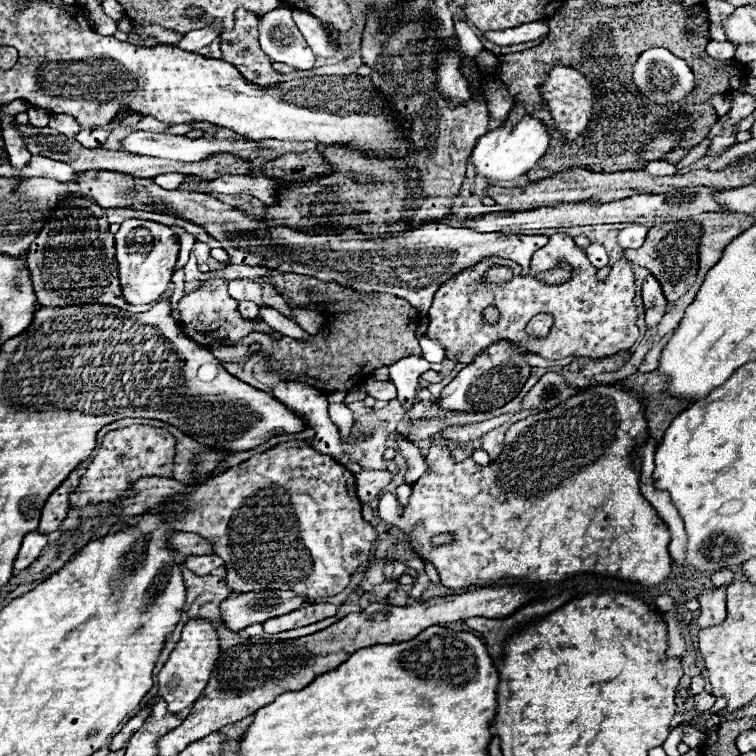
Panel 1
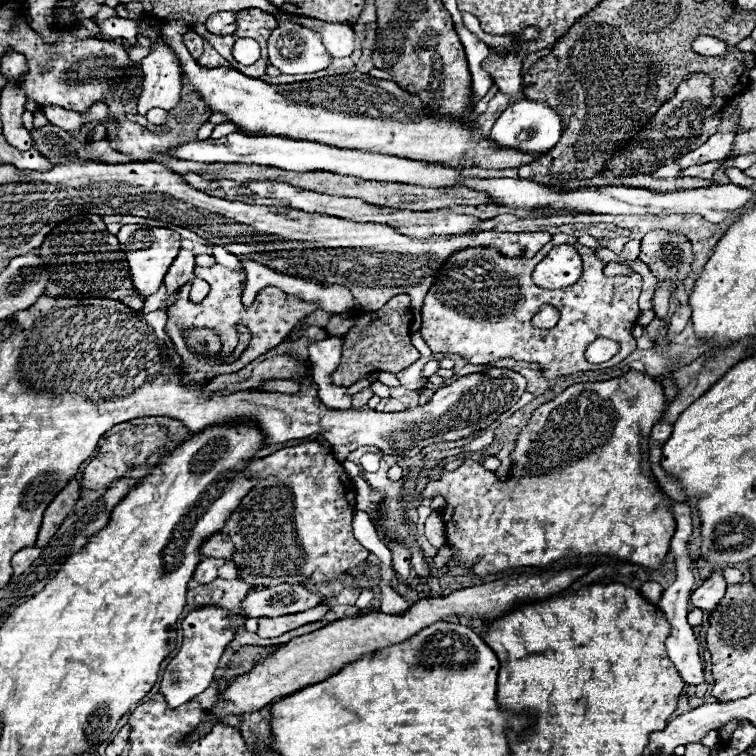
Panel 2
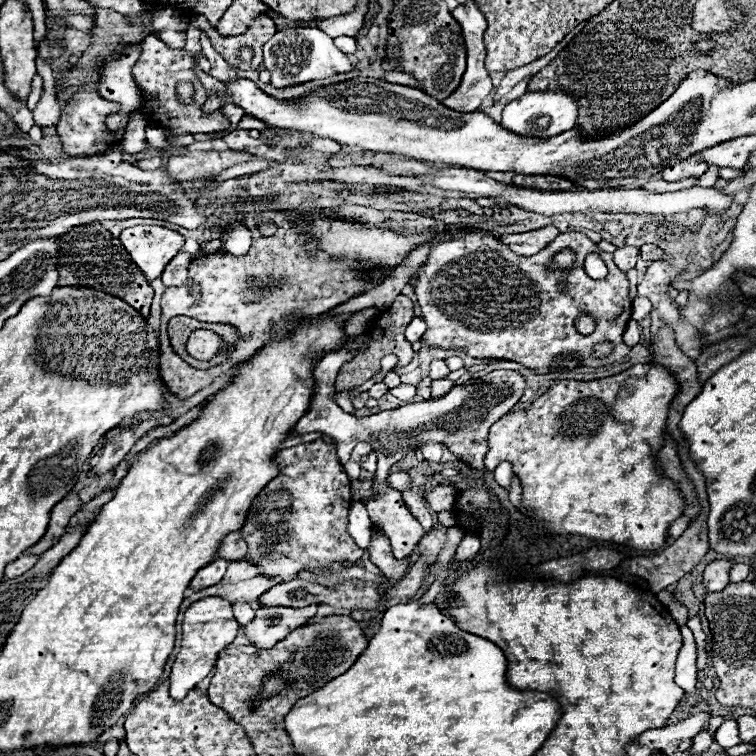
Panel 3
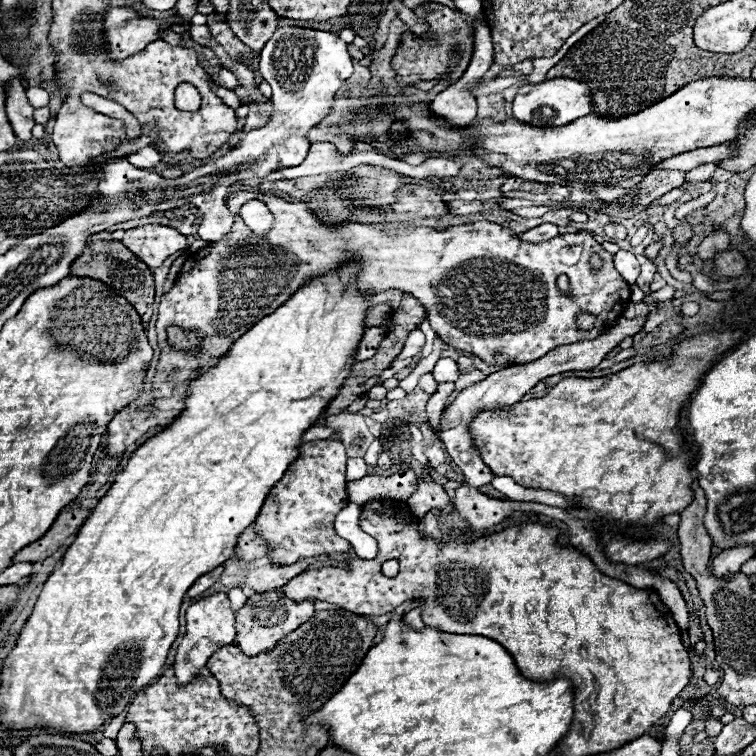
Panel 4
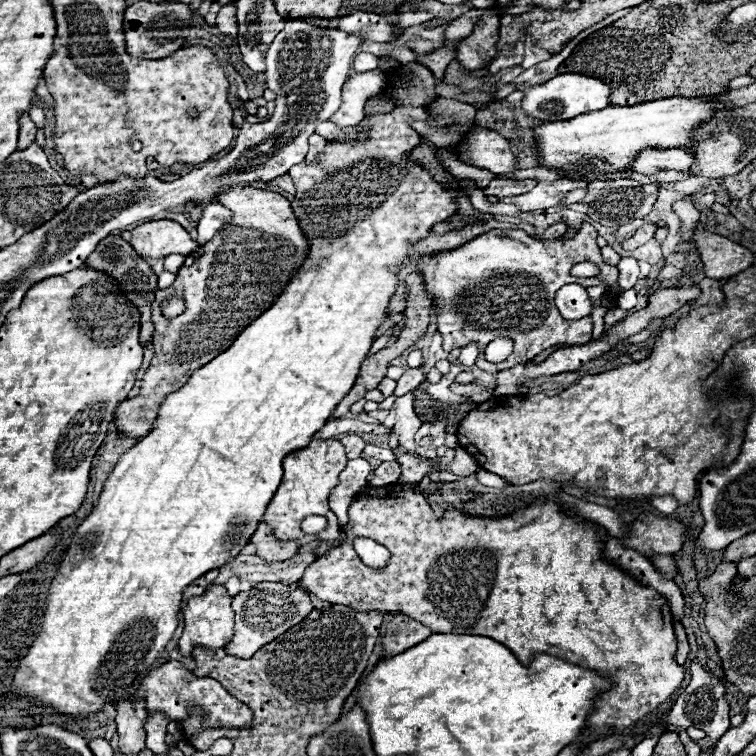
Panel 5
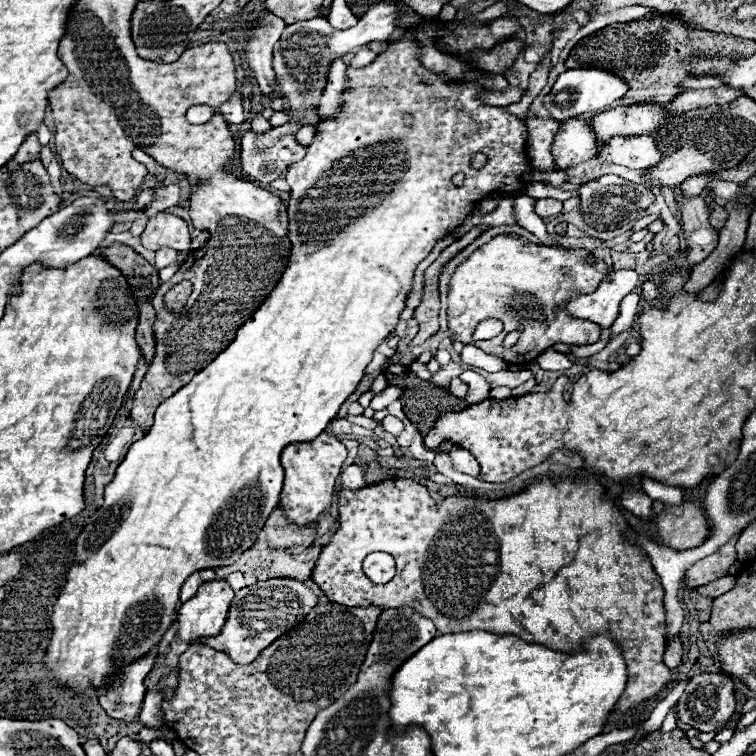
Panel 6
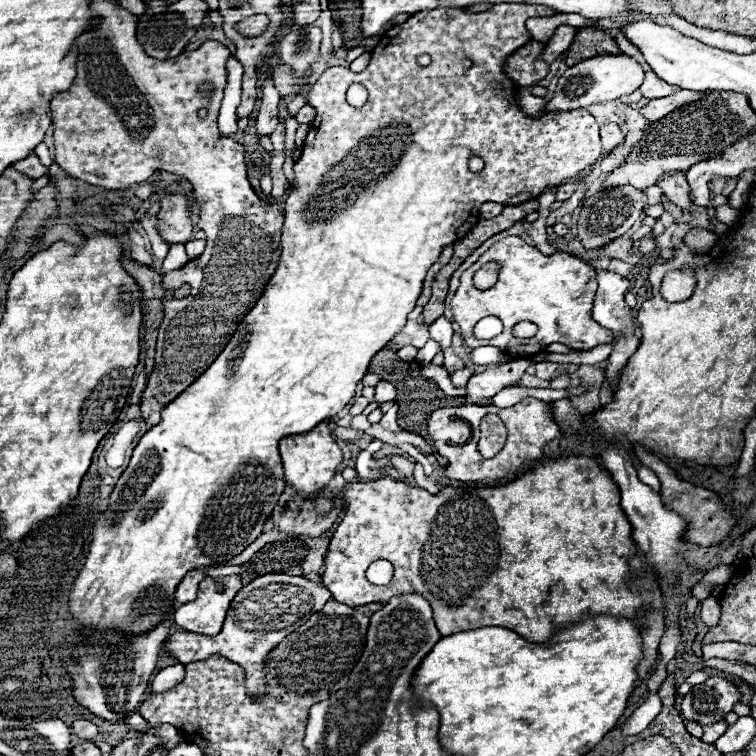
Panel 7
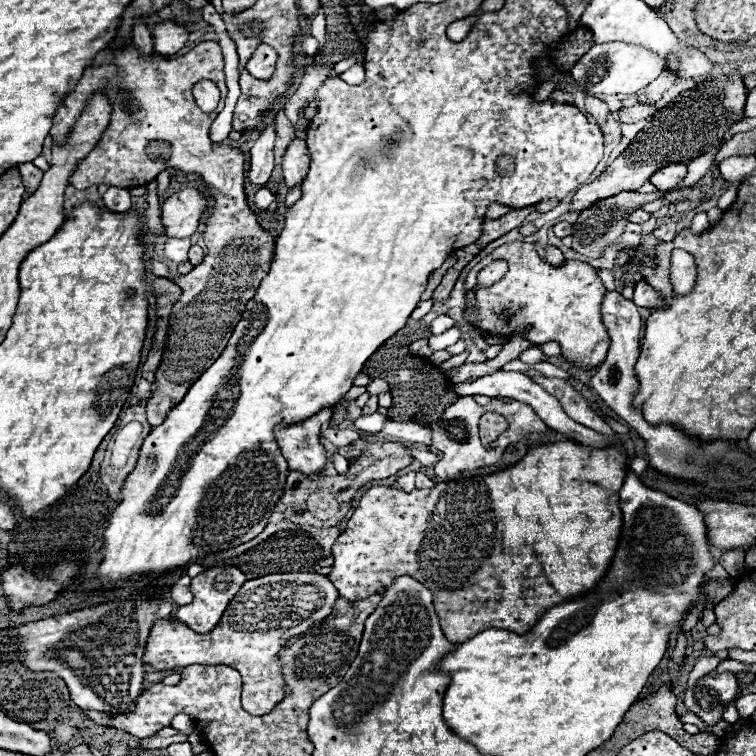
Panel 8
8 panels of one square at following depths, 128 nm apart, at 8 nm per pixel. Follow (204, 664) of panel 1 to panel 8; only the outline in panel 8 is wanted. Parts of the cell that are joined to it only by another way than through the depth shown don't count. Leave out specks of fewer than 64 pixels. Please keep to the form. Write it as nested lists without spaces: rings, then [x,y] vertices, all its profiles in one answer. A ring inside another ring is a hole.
[[[208,568],[206,572],[192,578],[192,594],[194,600],[188,606],[180,606],[176,612],[176,620],[184,622],[198,634],[206,634],[216,628],[220,616],[224,614],[228,602],[236,596],[240,586],[246,582],[246,576],[234,568]],[[226,580],[226,588],[216,590],[216,584]]]

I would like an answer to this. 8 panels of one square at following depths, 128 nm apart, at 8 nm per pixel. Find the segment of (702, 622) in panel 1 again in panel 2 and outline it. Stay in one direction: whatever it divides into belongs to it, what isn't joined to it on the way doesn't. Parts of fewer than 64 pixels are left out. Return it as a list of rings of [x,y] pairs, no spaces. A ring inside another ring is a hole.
[[[714,572],[700,588],[694,590],[692,604],[696,608],[704,608],[712,612],[718,606],[718,602],[724,598],[724,592],[726,592],[726,582],[720,572]]]

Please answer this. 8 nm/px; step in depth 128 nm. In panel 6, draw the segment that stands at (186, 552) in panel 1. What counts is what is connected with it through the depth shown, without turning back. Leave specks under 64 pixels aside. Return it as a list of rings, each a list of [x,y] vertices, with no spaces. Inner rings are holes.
[[[274,508],[274,512],[270,514],[270,518],[266,520],[266,524],[262,528],[264,538],[272,548],[288,550],[290,554],[300,554],[308,546],[312,546],[314,534],[316,534],[316,522],[306,528],[298,528],[294,524],[284,522],[284,520],[286,518],[280,512],[280,508]]]

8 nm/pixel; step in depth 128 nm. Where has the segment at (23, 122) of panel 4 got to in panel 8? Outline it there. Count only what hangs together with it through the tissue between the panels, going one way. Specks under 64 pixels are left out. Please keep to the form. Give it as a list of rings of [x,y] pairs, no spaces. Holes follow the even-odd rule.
[[[24,162],[18,166],[20,174],[22,174],[22,180],[24,180],[24,186],[28,192],[34,192],[38,186],[40,186],[40,180],[42,180],[42,170],[36,168],[32,162]]]

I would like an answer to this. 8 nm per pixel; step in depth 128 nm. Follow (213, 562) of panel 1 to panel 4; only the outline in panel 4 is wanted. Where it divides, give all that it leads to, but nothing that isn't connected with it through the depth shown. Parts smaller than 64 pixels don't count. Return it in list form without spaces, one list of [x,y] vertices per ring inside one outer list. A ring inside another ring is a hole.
[[[220,564],[218,568],[214,568],[212,572],[206,572],[206,574],[202,574],[192,586],[190,586],[190,590],[188,590],[188,596],[190,598],[194,598],[194,596],[200,596],[204,590],[208,590],[218,578],[220,578],[220,574],[224,572],[224,564]]]

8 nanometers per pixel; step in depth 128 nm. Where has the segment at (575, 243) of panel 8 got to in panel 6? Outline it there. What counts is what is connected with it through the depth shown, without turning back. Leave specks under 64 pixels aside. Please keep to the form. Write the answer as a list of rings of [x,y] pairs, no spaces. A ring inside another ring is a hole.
[[[606,174],[594,182],[588,182],[578,192],[580,192],[580,200],[582,200],[580,210],[582,210],[586,224],[600,230],[600,232],[622,228],[624,224],[636,220],[638,212],[648,208],[654,202],[654,194],[648,188],[634,184],[634,182],[628,182],[628,180],[614,176],[614,174]]]

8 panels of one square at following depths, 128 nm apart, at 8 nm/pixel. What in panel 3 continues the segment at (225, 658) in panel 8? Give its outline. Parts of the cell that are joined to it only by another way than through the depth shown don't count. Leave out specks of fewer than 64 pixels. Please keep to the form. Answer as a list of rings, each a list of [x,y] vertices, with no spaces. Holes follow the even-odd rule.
[[[316,604],[306,606],[302,610],[292,610],[284,606],[258,608],[256,618],[244,626],[248,640],[258,648],[272,648],[276,642],[288,636],[288,632],[304,626],[310,618],[316,616]]]

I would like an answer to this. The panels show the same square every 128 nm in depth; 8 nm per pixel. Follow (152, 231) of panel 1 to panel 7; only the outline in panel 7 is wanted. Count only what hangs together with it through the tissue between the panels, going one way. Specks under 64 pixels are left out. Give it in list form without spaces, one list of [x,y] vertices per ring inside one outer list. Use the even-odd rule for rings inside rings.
[[[166,194],[160,200],[160,212],[156,216],[156,230],[168,244],[184,244],[192,236],[192,222],[188,212],[188,200],[182,194]]]

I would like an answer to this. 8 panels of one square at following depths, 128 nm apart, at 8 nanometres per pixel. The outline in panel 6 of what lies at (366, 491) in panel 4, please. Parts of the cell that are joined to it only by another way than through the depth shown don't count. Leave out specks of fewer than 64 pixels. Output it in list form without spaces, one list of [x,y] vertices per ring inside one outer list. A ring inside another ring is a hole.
[[[392,415],[386,416],[381,421],[381,425],[385,431],[389,432],[393,436],[397,436],[404,428],[403,422]],[[452,448],[452,466],[454,466],[454,470],[464,472],[474,478],[480,474],[480,466],[478,466],[476,458],[470,456],[470,452],[466,452],[462,448]]]

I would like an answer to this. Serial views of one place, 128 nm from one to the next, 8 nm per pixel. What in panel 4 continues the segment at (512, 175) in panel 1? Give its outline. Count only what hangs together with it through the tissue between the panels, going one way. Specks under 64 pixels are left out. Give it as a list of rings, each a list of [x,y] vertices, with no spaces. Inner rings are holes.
[[[554,78],[540,84],[526,84],[520,86],[516,98],[514,98],[514,112],[512,118],[530,126],[538,128],[554,128],[564,126],[568,122],[574,122],[576,118],[582,118],[590,112],[590,90],[572,78]]]

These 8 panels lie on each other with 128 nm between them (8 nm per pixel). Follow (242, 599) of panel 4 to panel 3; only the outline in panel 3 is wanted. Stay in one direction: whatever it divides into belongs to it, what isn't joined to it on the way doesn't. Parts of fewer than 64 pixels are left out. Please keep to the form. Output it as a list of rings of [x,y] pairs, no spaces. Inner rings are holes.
[[[236,602],[232,608],[234,608],[236,620],[238,620],[242,626],[246,626],[246,624],[250,624],[250,622],[254,620],[254,608],[252,608],[250,604],[246,604],[246,602]]]

